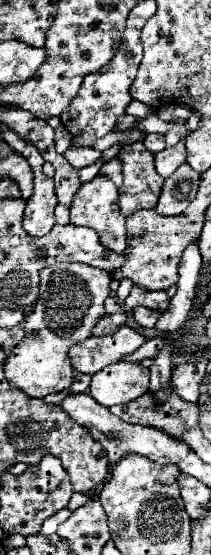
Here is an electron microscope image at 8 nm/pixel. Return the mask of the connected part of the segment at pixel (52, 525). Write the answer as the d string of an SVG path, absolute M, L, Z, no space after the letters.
M63 508L63 510L59 510L57 514L49 516L49 518L47 518L47 520L41 524L41 530L39 530L37 534L43 534L43 536L45 536L45 534L47 534L47 536L55 534L55 532L57 532L57 526L59 526L59 524L61 524L61 522L63 522L63 520L69 516L69 514L71 514L71 512L69 512L67 508Z

